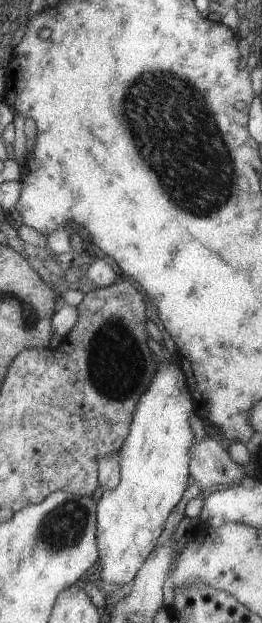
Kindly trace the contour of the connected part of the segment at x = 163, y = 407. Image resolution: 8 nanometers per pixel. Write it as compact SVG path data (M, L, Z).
M177 358L175 362L161 362L147 390L136 402L128 436L120 446L118 485L108 493L103 492L96 504L100 577L110 588L121 588L132 580L156 546L167 515L189 484L187 464L193 440L193 432L189 428L191 412L191 392Z

